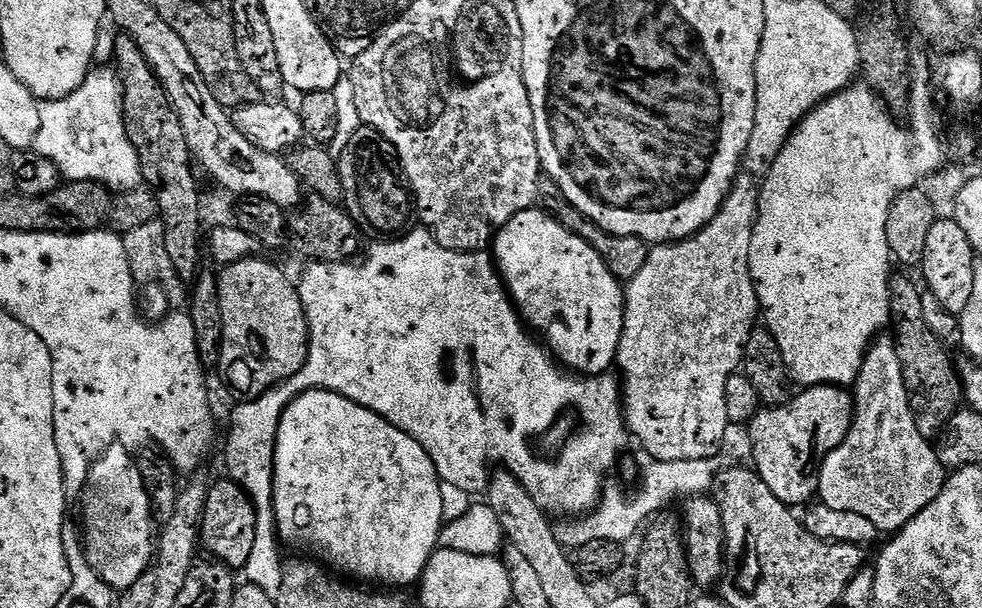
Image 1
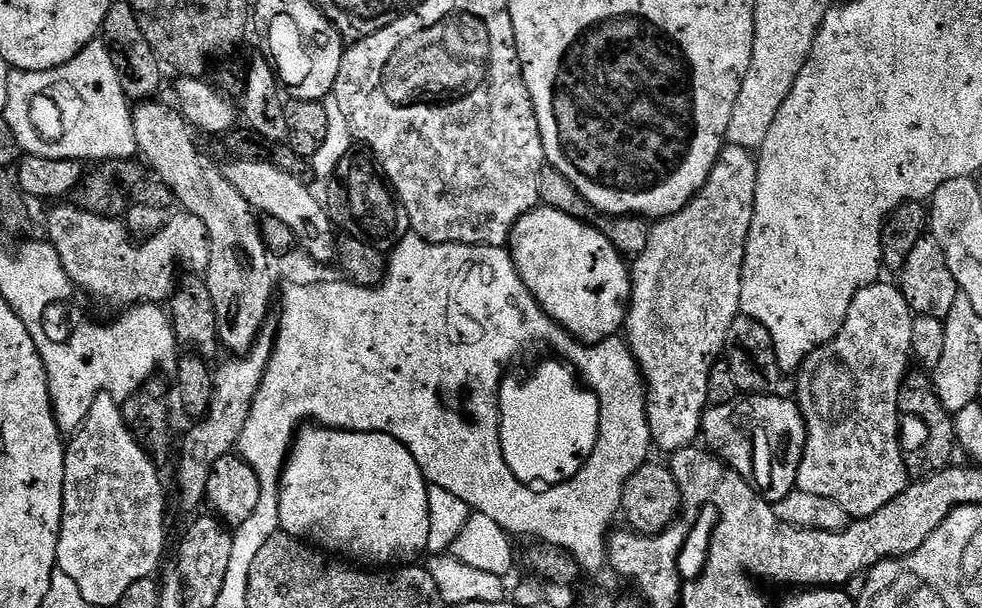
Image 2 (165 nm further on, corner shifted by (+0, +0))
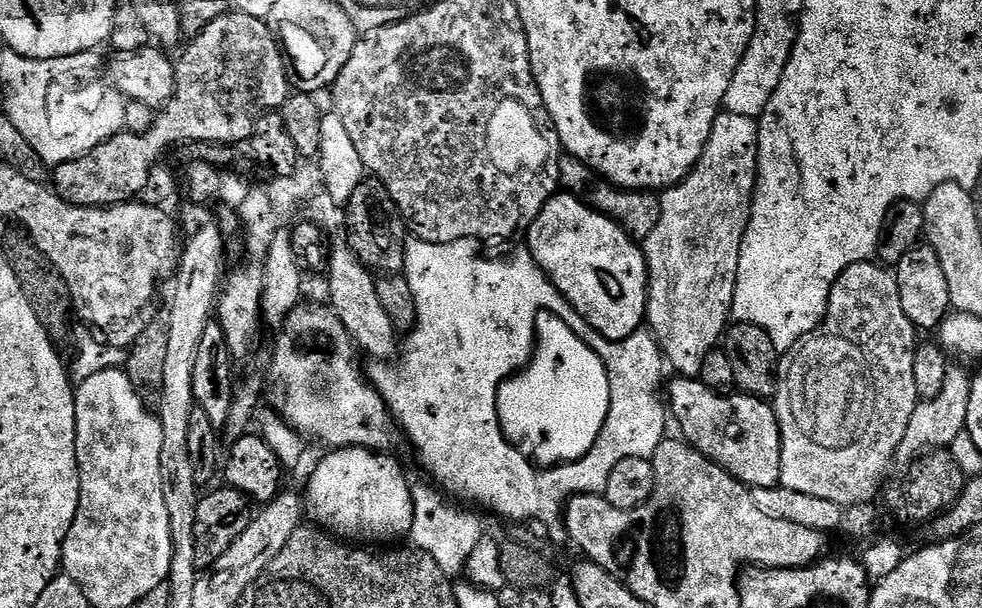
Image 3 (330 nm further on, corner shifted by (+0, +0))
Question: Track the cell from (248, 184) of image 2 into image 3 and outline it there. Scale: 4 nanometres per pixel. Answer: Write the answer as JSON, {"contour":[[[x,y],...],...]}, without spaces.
{"contour":[[[333,247],[326,260],[329,282],[329,307],[342,322],[353,343],[378,362],[393,359],[398,352],[398,333],[378,299],[376,280],[367,265],[361,263],[348,247]]]}

